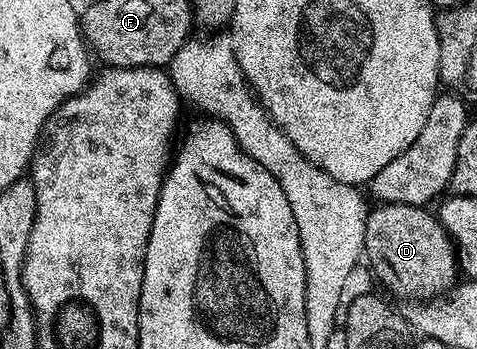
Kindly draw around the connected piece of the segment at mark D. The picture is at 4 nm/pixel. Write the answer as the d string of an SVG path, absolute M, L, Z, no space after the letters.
M378 204L366 215L366 249L368 265L377 281L382 282L402 300L425 300L445 295L455 285L454 273L460 267L456 257L456 247L441 222L426 206L408 204Z

